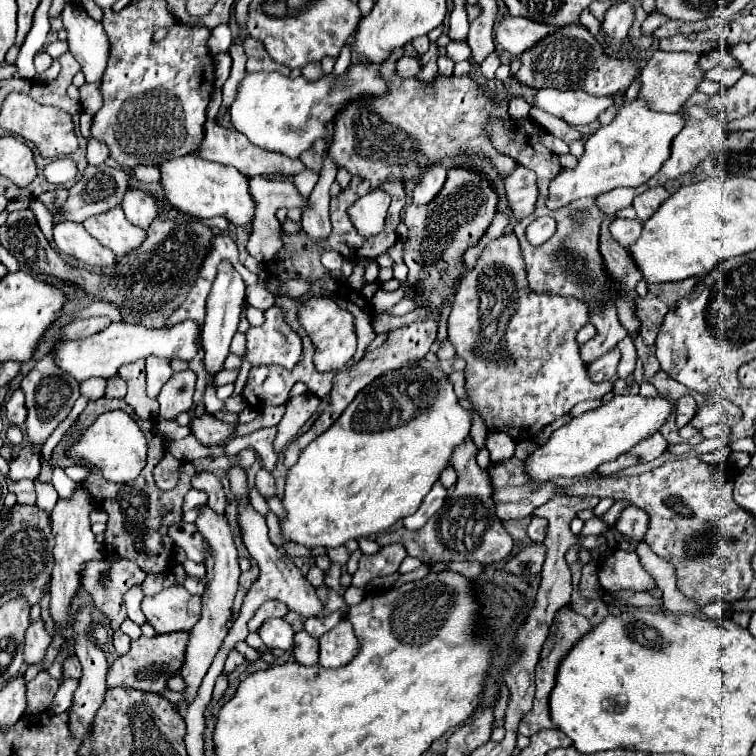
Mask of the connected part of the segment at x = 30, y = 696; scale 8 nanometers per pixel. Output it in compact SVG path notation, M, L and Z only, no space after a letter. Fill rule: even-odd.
M41 671L33 681L27 683L27 709L25 715L35 715L35 713L43 713L49 709L57 689L61 687L61 683L67 679L67 675L63 675L61 679L53 679L49 677L47 671Z

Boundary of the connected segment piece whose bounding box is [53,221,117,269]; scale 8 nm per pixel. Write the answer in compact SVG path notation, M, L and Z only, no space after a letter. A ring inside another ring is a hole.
M61 221L53 227L53 241L59 251L79 259L81 263L89 267L113 267L117 257L103 245L99 245L97 239L93 239L81 223Z

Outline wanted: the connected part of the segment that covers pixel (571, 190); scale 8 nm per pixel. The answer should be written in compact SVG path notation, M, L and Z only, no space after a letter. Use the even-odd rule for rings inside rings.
M635 99L635 101L627 101L621 111L617 113L617 117L609 123L599 127L589 141L585 143L585 151L579 157L577 165L573 169L563 169L559 171L559 177L555 177L549 185L549 199L547 199L547 209L561 209L565 205L569 205L575 199L581 197L597 197L601 193L607 193L615 187L639 187L645 181L649 181L667 161L669 157L669 149L671 149L671 141L673 137L681 131L681 127L685 125L685 117L681 113L659 113L659 111L651 111L647 107L647 103L643 99Z

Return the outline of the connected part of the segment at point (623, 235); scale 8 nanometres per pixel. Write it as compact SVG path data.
M615 217L613 225L609 225L611 237L613 237L613 239L615 239L619 245L623 245L623 247L631 245L631 243L633 243L633 241L639 237L641 229L643 229L643 225L641 225L639 221L621 219L621 217Z

